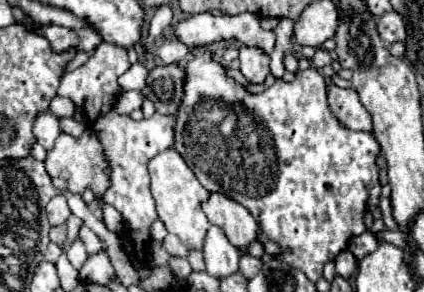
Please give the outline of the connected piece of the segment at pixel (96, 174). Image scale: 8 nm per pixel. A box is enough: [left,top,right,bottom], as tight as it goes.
[45,129,111,201]

